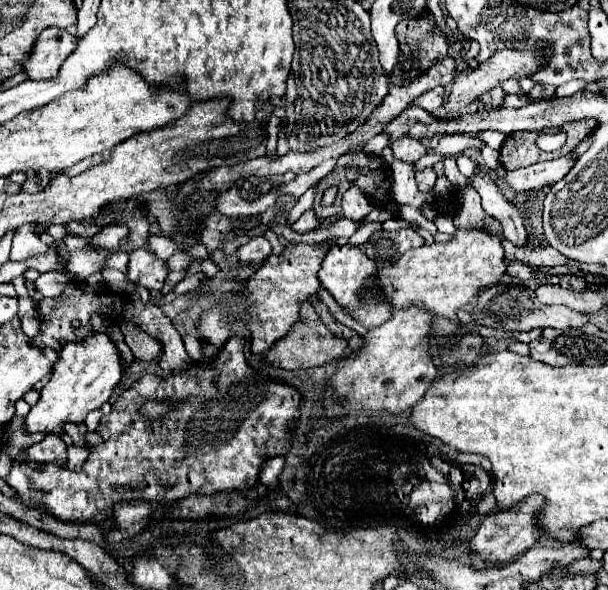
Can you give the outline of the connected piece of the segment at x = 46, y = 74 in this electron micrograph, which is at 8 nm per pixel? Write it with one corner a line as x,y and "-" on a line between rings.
47,27
35,41
35,51
27,57
23,71
29,79
53,79
67,55
77,47
77,39
57,27

